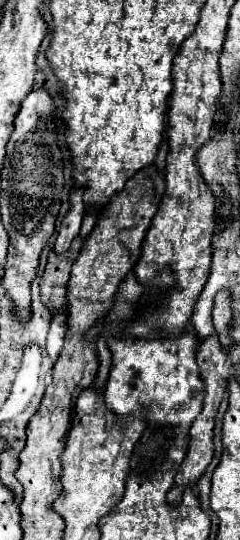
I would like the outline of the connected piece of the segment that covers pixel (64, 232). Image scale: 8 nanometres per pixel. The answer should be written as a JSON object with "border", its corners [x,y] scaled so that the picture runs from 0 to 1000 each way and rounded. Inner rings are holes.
{"border":[[[308,350],[292,372],[300,372],[300,383],[292,383],[292,394],[258,406],[258,420],[250,420],[250,431],[233,439],[233,454],[225,454],[225,465],[233,469],[267,469],[283,465],[300,443],[333,431],[333,417],[342,417],[342,402],[350,402],[350,372],[342,372],[342,361],[350,361],[350,350]]]}

